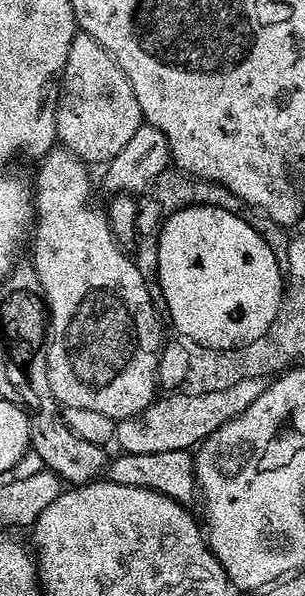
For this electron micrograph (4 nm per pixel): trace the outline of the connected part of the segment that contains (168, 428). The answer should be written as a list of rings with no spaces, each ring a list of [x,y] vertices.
[[[268,376],[254,377],[237,382],[226,390],[217,390],[216,393],[190,393],[187,390],[178,390],[173,394],[162,394],[166,396],[159,395],[147,408],[140,410],[140,414],[115,423],[113,447],[118,447],[119,453],[127,452],[128,454],[164,454],[168,450],[193,449],[210,437],[220,426],[224,426],[224,422],[244,414],[244,410],[248,410],[248,406],[252,406],[252,402],[256,402],[256,398],[264,394],[264,390],[268,390],[271,382],[271,377]]]

